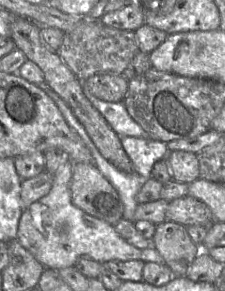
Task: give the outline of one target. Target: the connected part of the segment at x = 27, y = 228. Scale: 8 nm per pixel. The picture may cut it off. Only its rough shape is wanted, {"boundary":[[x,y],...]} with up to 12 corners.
{"boundary":[[71,160],[23,210],[18,242],[45,268],[81,257],[163,264],[72,203]]}

